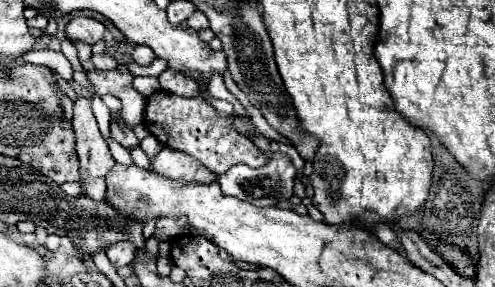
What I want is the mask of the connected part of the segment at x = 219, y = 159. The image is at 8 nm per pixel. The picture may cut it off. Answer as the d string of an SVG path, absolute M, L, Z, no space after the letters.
M156 91L146 103L146 127L162 145L194 155L216 173L230 169L236 163L244 163L248 167L262 167L268 163L266 155L252 141L248 141L246 135L236 131L232 119L208 105L204 97L184 99L168 91Z

